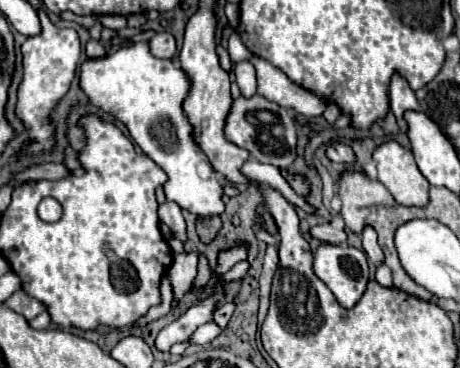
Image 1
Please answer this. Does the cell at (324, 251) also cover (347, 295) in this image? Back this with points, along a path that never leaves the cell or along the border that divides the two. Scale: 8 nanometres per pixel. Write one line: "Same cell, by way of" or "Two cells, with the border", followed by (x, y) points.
Same cell, by way of (347, 287)

